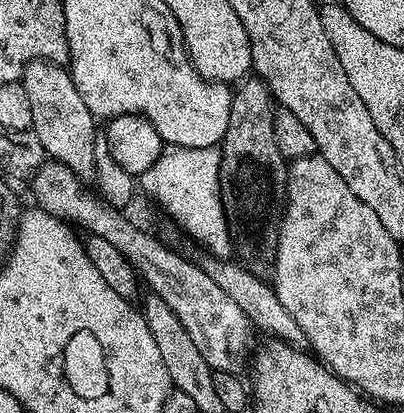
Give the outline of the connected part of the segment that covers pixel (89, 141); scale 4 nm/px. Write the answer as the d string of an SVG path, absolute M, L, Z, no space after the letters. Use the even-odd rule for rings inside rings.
M36 59L24 70L22 91L29 98L34 129L45 147L46 155L54 154L69 163L76 171L84 172L91 180L95 169L95 137L98 132L97 116L82 101L71 74L61 64Z

